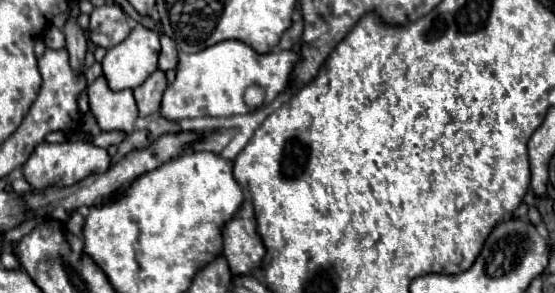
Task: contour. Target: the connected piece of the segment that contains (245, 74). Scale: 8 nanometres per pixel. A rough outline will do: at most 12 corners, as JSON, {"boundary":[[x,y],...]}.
{"boundary":[[237,40],[179,54],[159,114],[169,122],[247,114],[271,104],[301,56]]}

